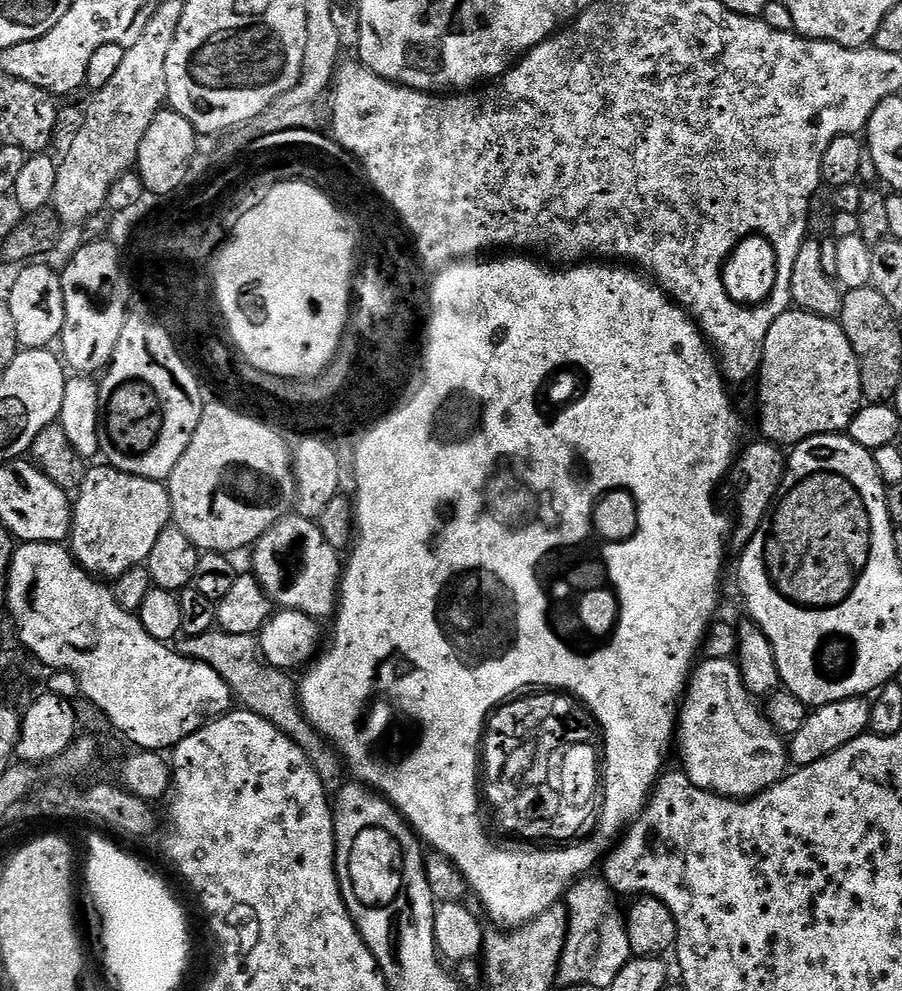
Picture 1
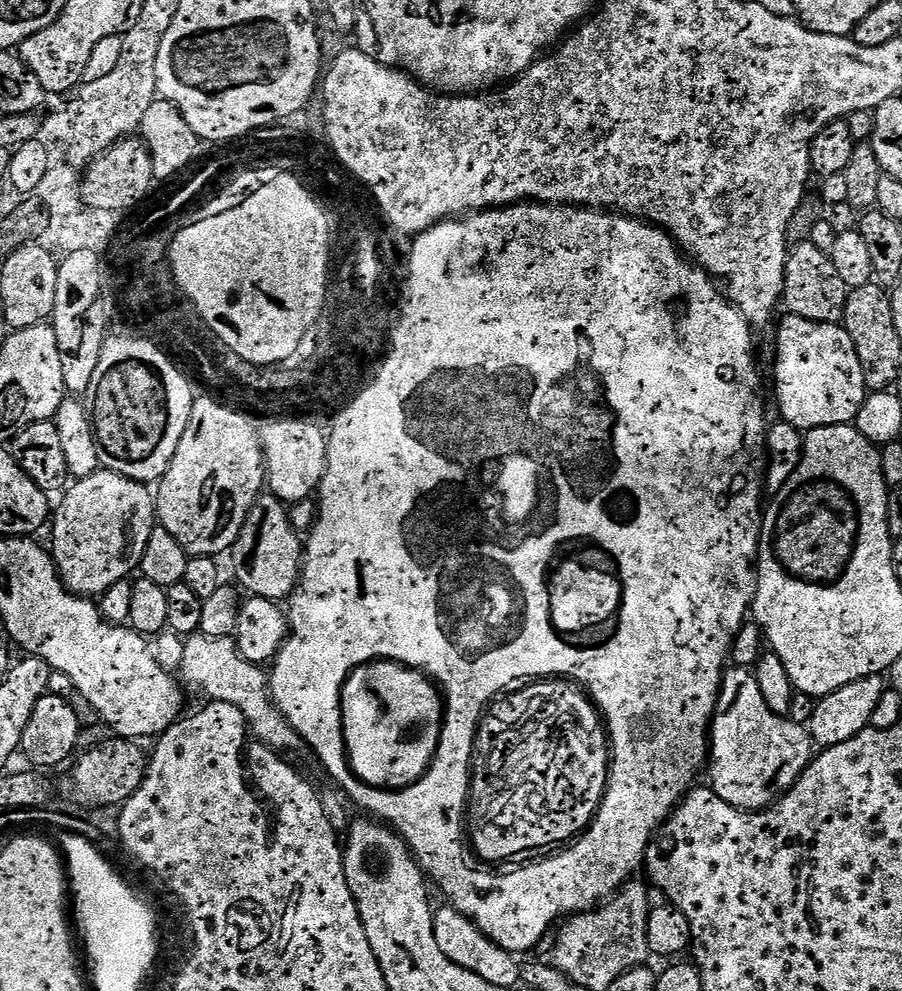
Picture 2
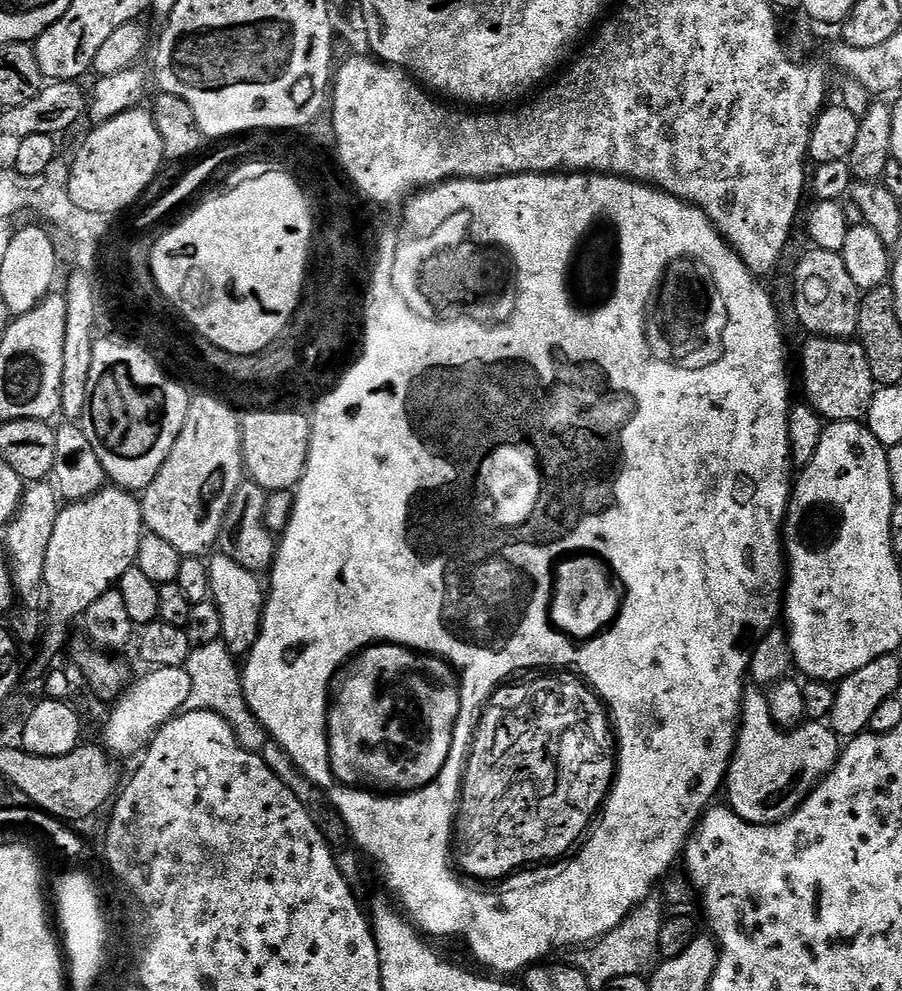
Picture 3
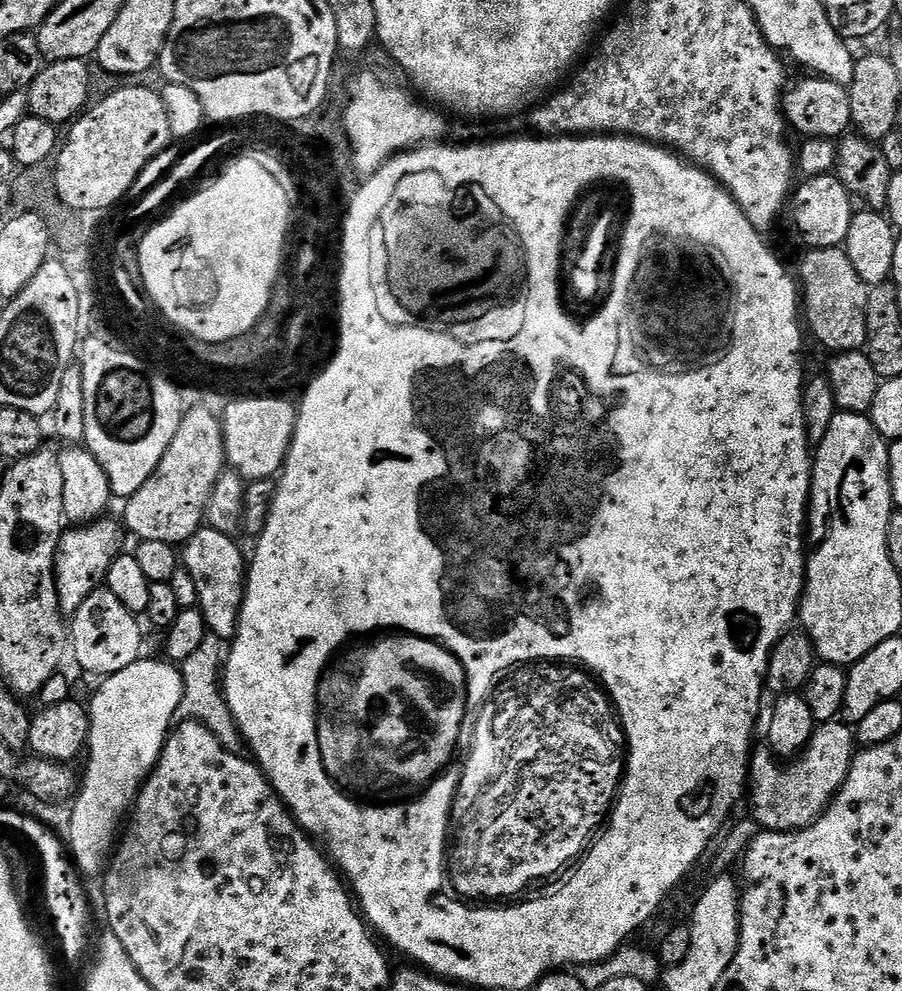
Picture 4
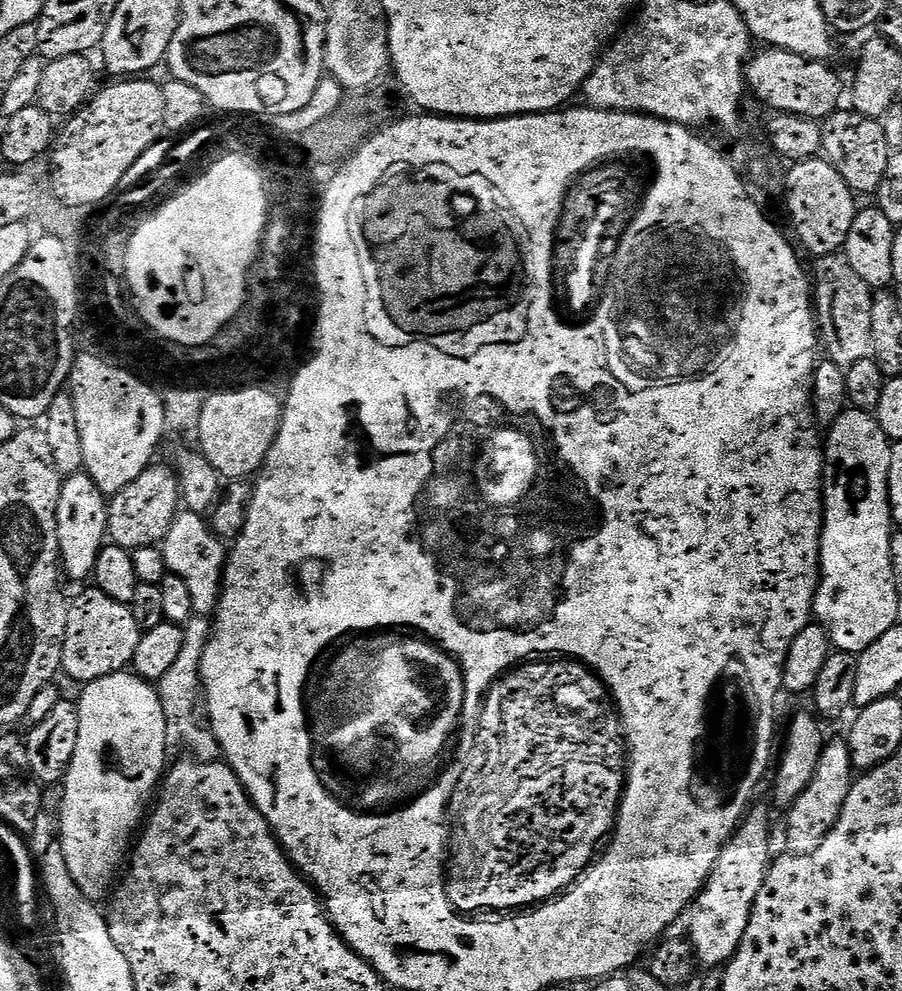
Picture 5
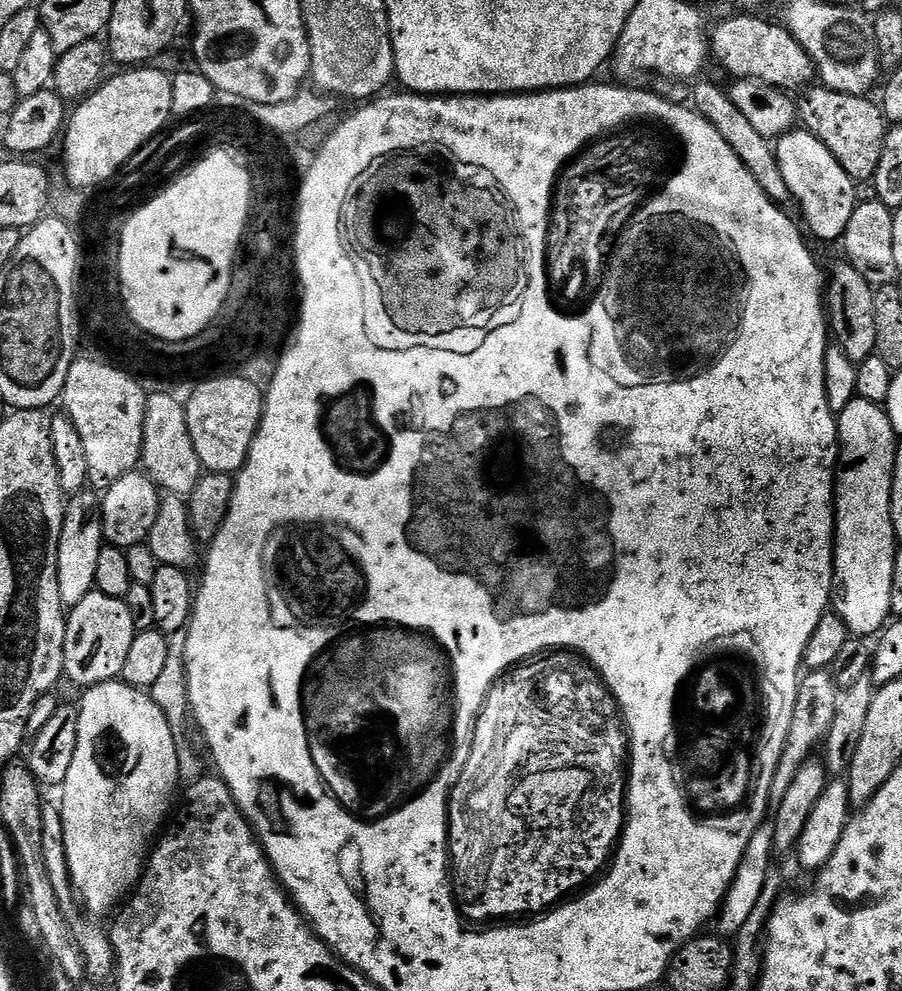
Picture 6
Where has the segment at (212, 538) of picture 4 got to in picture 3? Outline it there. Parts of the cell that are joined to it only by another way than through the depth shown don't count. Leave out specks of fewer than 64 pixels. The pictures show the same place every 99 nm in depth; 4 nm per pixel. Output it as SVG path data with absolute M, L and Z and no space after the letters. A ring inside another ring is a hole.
M218 552L214 555L216 556L212 560L209 559L207 565L211 586L210 598L219 612L221 641L229 653L242 658L252 649L260 632L266 592L257 573L246 570L224 553Z

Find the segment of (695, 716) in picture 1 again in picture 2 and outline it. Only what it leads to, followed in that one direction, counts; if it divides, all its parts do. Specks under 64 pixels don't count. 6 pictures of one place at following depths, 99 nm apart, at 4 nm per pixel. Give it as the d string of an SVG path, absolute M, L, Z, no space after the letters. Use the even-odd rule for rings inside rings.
M729 667L723 673L716 712L710 721L710 763L706 772L712 775L710 787L715 796L744 812L771 808L796 785L813 759L814 745L807 727L774 714L747 667Z

